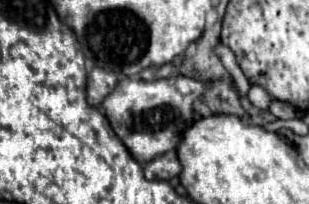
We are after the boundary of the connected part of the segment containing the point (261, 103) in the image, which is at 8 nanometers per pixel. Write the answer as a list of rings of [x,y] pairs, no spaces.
[[[251,85],[249,87],[249,101],[260,109],[261,111],[265,111],[267,107],[269,107],[269,101],[271,101],[271,97],[259,87],[259,85]]]

